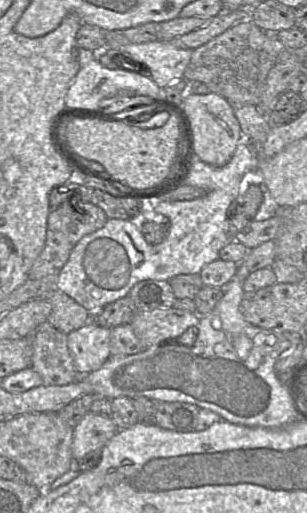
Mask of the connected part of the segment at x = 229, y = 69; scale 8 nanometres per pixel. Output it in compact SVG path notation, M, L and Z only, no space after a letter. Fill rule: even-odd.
M246 20L192 50L190 62L185 69L183 78L187 81L198 81L206 84L211 92L224 97L232 106L258 106L267 75L276 64L278 54L286 49L275 34L267 33L251 20Z

